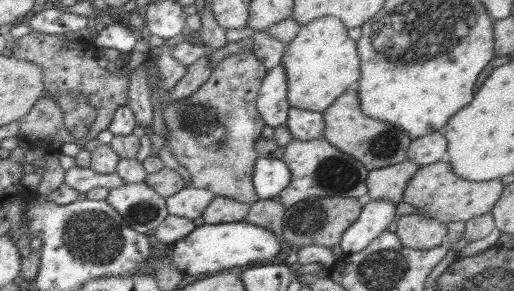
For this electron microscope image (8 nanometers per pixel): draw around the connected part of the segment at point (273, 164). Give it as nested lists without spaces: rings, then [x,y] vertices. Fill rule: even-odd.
[[[261,157],[257,161],[254,182],[261,199],[280,196],[292,181],[292,168],[284,160]]]

